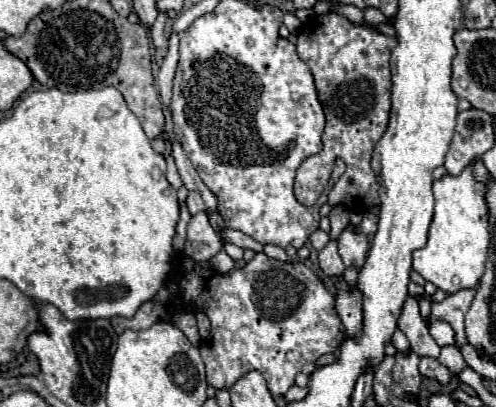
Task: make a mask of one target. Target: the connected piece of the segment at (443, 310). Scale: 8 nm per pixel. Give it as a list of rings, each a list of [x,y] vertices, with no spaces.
[[[461,289],[457,293],[451,293],[445,301],[441,303],[431,303],[431,317],[429,317],[429,325],[433,321],[447,321],[453,331],[457,333],[457,339],[455,339],[455,345],[457,347],[463,347],[467,345],[467,335],[465,335],[465,329],[463,329],[463,315],[465,311],[469,309],[471,301],[473,301],[473,295],[475,295],[477,289]]]

